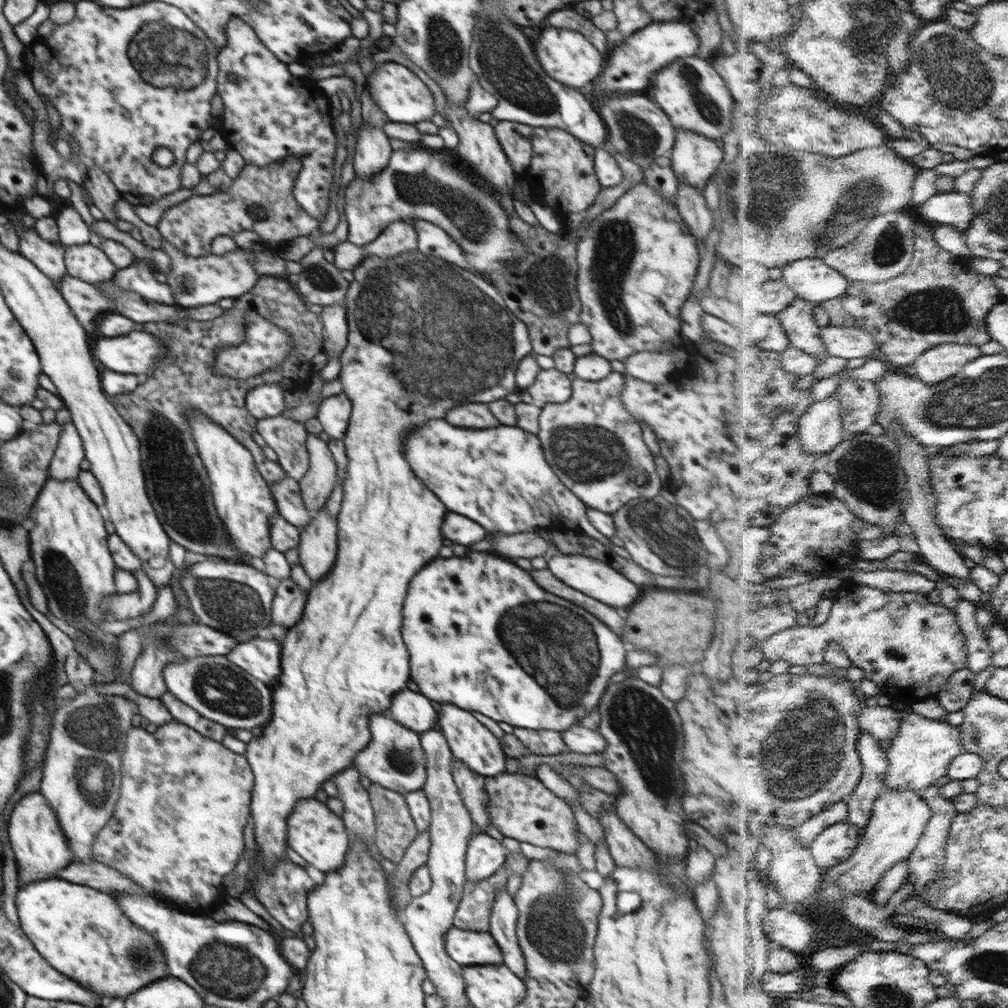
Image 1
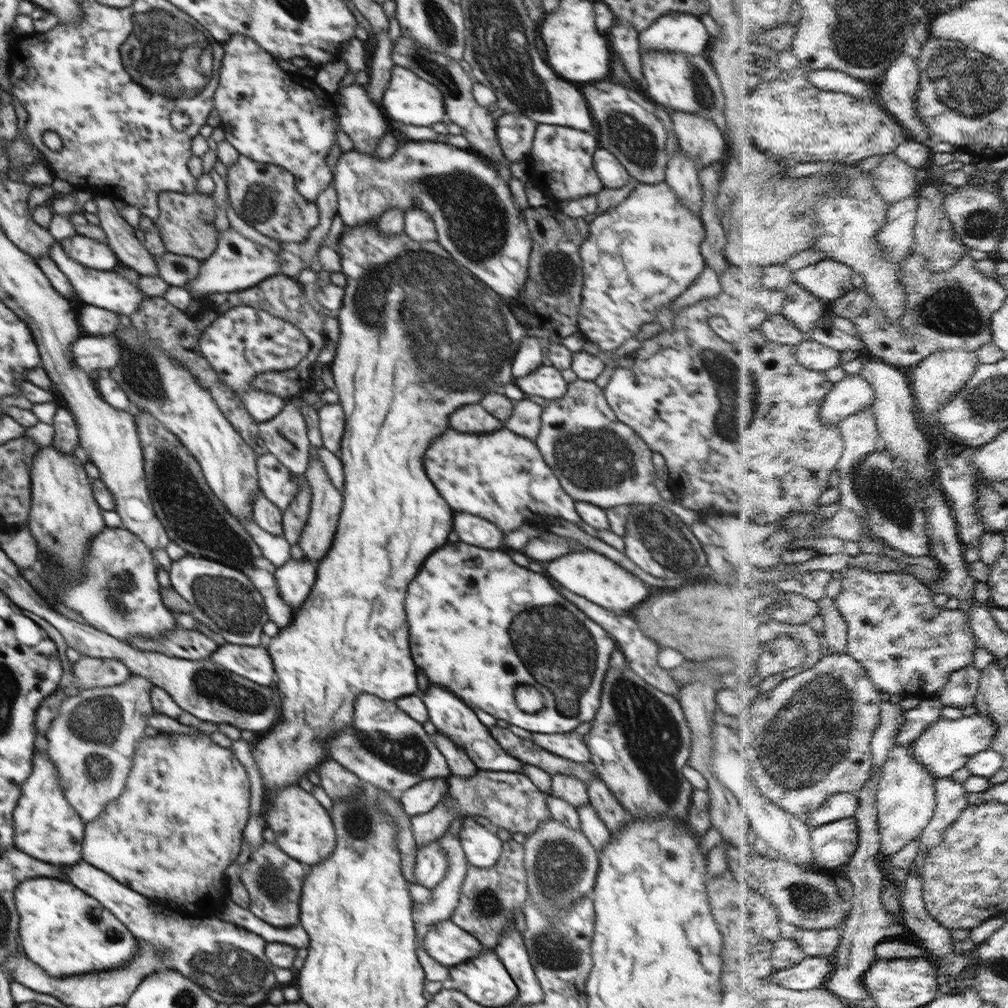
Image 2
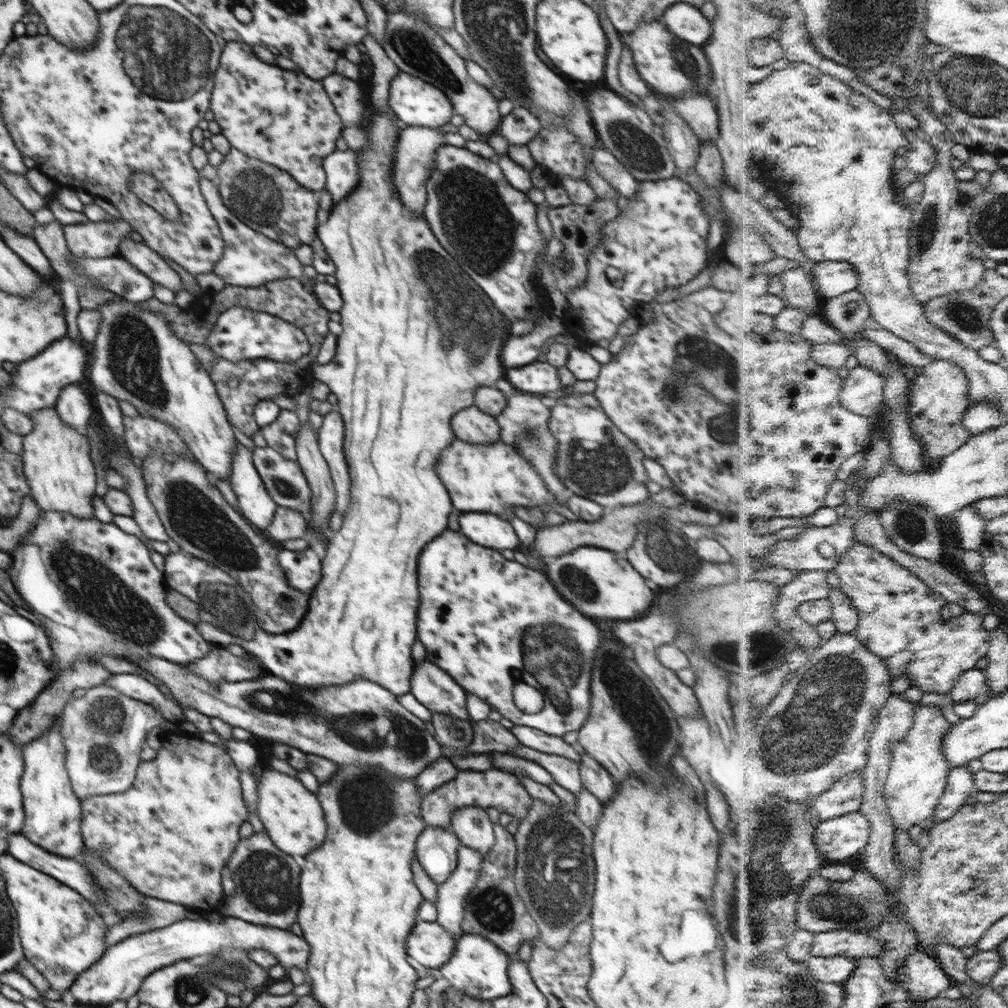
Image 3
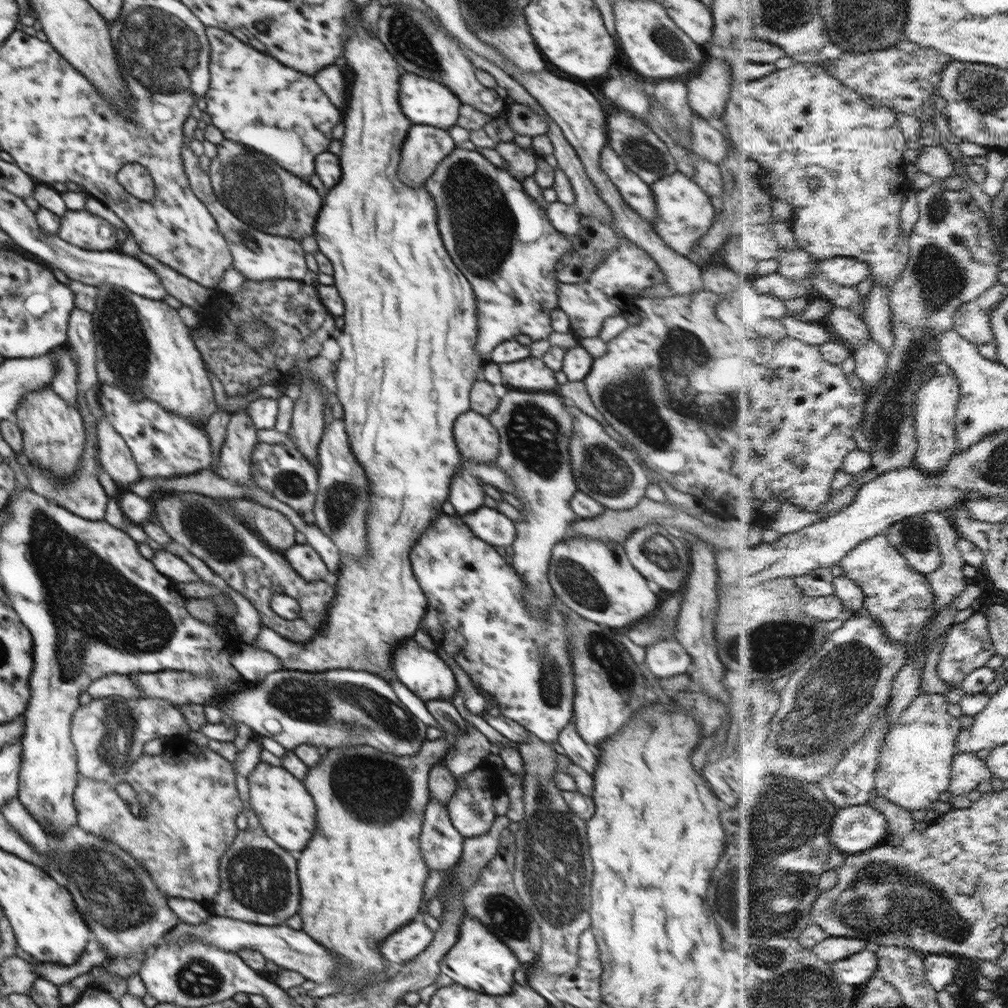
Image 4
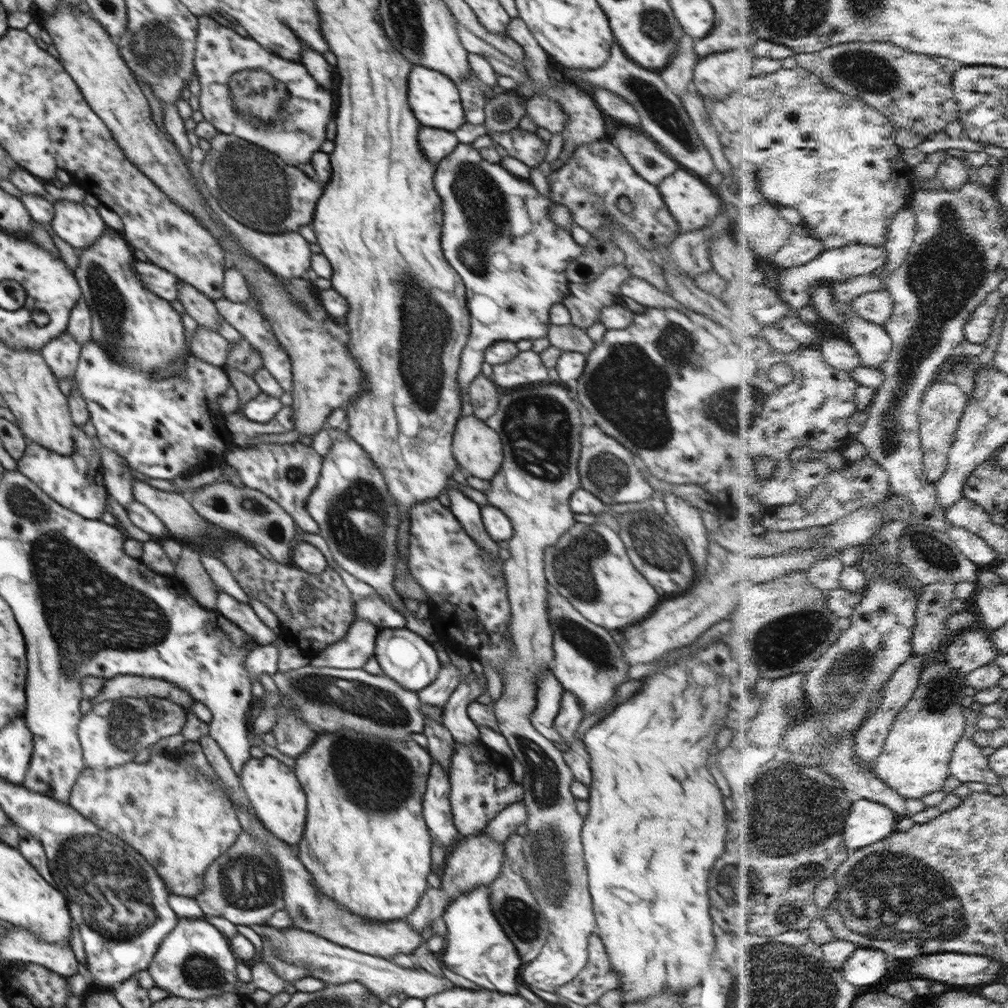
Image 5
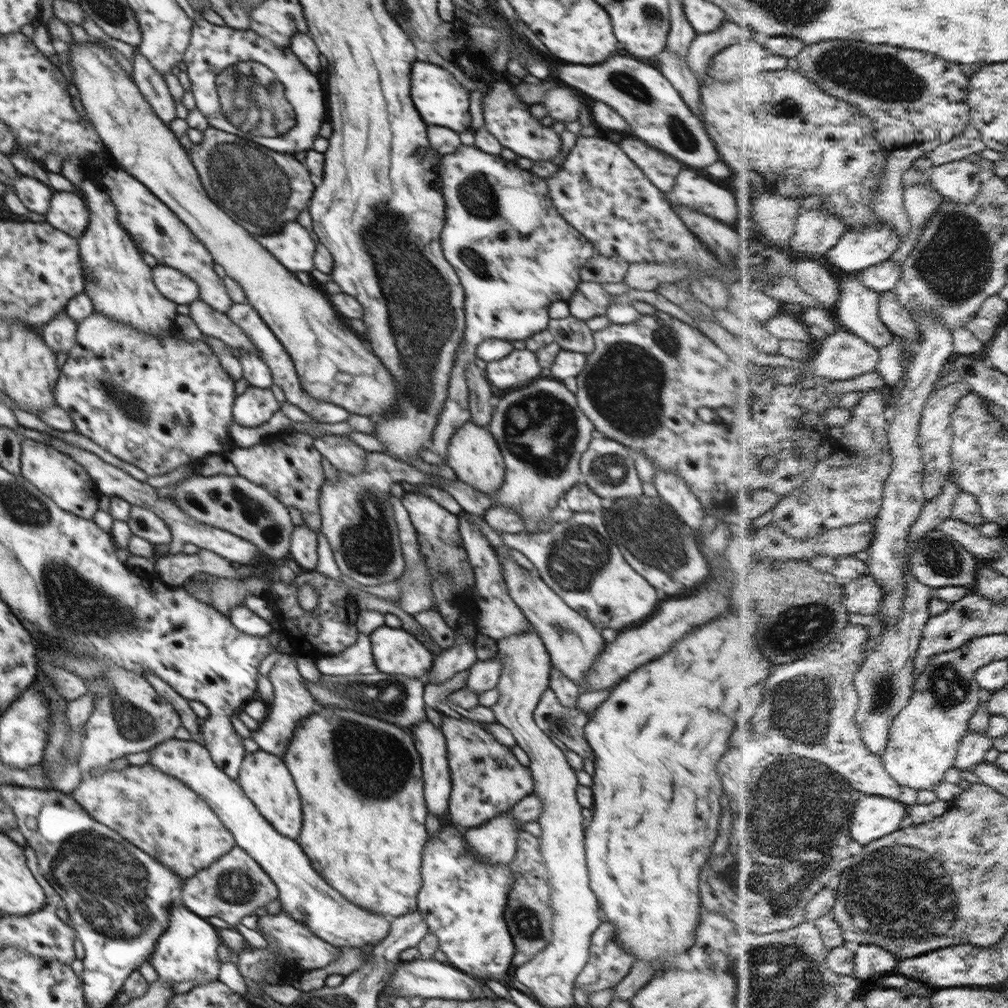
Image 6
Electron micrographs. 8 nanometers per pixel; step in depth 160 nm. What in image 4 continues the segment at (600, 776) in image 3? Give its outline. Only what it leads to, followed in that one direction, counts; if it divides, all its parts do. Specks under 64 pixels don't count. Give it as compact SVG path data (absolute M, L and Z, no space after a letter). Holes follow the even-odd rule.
M572 715L570 723L568 723L568 726L564 730L560 731L556 741L563 746L564 752L571 758L571 762L577 764L588 775L592 776L597 766L599 766L598 757L594 749L582 740L575 726L576 721L574 721L574 715Z

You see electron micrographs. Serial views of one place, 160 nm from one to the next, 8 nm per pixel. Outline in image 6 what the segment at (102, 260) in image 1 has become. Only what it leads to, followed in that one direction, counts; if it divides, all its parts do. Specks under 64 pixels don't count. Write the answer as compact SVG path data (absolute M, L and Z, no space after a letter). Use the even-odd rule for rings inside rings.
M56 191L51 197L45 222L78 240L88 229L90 214L78 192Z

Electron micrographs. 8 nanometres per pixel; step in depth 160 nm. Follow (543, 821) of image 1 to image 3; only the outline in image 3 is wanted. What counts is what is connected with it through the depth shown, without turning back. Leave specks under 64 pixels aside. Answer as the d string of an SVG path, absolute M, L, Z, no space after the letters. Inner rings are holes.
M496 768L486 771L460 770L459 773L456 778L438 787L430 795L422 797L421 817L424 819L425 827L450 828L453 812L464 807L487 809L492 806L500 813L515 816L519 821L526 818L533 805L533 798L524 790L522 782L514 774Z

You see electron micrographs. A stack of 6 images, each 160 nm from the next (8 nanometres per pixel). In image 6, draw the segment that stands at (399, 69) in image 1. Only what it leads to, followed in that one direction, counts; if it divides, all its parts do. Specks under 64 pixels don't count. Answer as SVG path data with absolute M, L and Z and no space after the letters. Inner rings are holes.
M420 58L416 60L416 64L412 66L412 100L426 124L446 126L454 132L464 132L470 128L470 92L462 84L458 84L448 70L440 68L439 65L420 62Z

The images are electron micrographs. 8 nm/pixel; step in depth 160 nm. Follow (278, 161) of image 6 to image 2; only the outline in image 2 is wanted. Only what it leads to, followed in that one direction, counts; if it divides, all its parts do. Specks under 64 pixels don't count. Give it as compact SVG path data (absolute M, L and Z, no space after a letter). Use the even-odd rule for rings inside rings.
M239 155L238 161L227 167L224 180L228 187L227 198L238 216L262 235L280 244L301 244L319 224L317 205L298 193L294 176L281 166L258 163Z

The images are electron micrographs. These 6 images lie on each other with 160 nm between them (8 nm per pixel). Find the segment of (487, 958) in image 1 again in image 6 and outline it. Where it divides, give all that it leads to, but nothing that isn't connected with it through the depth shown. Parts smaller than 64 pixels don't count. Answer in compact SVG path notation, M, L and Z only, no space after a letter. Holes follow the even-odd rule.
M171 738L150 750L148 764L154 765L168 776L174 776L174 779L180 780L190 790L194 790L210 805L233 834L235 843L250 854L266 874L269 874L277 886L281 908L294 921L306 925L316 936L339 948L341 946L363 948L367 945L374 947L388 936L392 919L352 904L332 888L314 870L298 841L282 836L282 833L279 833L261 812L258 812L237 782L218 768L204 744L196 740Z

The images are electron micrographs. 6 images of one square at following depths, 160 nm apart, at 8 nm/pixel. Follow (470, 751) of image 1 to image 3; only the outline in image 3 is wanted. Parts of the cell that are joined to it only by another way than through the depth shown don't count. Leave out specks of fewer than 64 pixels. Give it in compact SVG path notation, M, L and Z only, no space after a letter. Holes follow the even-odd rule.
M426 660L414 664L410 693L431 713L442 713L471 722L466 710L467 692L436 664ZM489 752L486 753L493 762L493 766L501 771L506 771L511 774L522 775L528 777L539 784L546 785L554 783L552 775L534 761L526 760L525 758L517 757L509 753Z

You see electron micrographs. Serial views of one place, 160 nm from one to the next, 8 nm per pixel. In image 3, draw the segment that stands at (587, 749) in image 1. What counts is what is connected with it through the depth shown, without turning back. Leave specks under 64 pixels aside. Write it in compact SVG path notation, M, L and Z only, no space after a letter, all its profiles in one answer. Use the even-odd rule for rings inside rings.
M514 725L511 733L522 745L538 752L565 756L578 763L581 761L581 754L575 749L575 746L566 742L562 736L552 736L541 730L522 725Z

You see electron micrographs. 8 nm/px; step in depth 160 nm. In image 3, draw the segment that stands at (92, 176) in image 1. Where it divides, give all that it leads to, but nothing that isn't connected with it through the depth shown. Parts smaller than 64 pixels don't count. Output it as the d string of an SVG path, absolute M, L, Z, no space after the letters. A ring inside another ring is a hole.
M126 236L120 242L118 255L126 259L134 268L146 274L154 283L172 289L175 294L187 291L180 275L155 250L148 248L143 243L134 242Z

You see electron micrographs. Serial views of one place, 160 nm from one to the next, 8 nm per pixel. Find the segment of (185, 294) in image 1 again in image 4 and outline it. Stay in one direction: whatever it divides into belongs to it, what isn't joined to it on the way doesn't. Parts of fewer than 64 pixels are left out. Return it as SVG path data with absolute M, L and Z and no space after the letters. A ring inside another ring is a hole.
M185 136L185 146L182 147L181 152L182 160L184 160L184 172L186 172L191 190L214 217L219 232L224 236L224 239L227 240L233 258L231 268L236 269L248 280L286 278L304 281L308 267L306 267L306 261L304 260L305 252L300 242L259 232L257 229L246 226L242 223L242 220L234 216L234 213L230 212L228 208L225 208L215 196L210 178L207 172L201 168L198 156L192 153L192 149L189 147L189 139L190 138Z

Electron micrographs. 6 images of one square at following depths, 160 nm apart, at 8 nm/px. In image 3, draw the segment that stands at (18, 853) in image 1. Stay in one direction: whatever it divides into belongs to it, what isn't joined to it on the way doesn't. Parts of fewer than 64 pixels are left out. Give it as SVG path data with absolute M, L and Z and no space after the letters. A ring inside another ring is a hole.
M62 716L54 727L23 747L24 773L20 777L25 821L19 832L30 842L56 856L74 859L83 851L81 833L81 800L74 794L65 767L66 749L63 746Z

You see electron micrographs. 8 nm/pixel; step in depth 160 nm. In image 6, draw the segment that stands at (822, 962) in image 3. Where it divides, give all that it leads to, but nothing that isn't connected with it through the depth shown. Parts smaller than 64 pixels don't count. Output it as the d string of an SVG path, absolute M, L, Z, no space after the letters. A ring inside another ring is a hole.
M862 944L856 957L856 975L863 981L883 974L891 974L898 960L891 950L876 944Z

